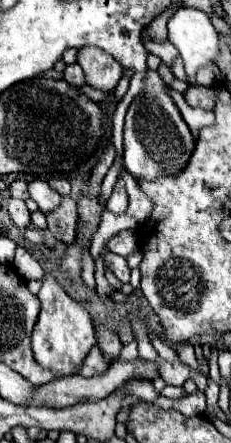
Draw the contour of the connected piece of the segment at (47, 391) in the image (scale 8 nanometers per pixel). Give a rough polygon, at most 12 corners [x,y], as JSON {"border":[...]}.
{"border":[[113,362],[105,374],[65,376],[37,386],[27,406],[69,408],[97,402],[151,362]]}

